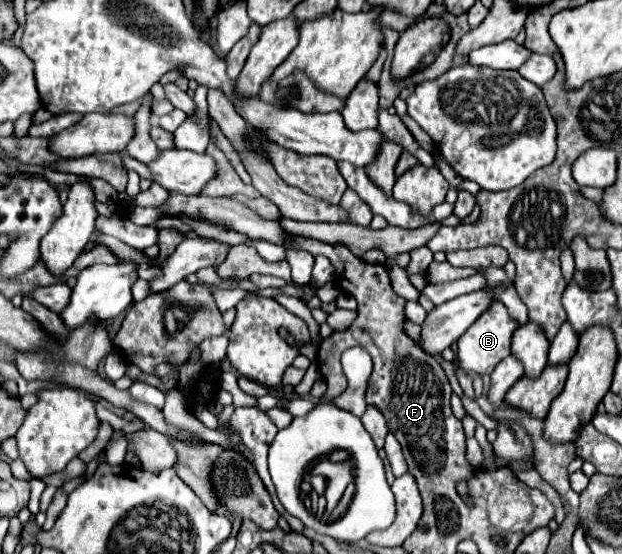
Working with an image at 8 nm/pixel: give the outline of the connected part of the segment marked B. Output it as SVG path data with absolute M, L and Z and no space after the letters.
M495 303L495 307L489 307L487 313L483 313L467 331L463 337L457 341L457 359L459 359L459 369L463 373L479 373L479 375L489 375L495 365L505 359L511 351L511 335L519 327L515 319L507 315L507 309L501 303Z

